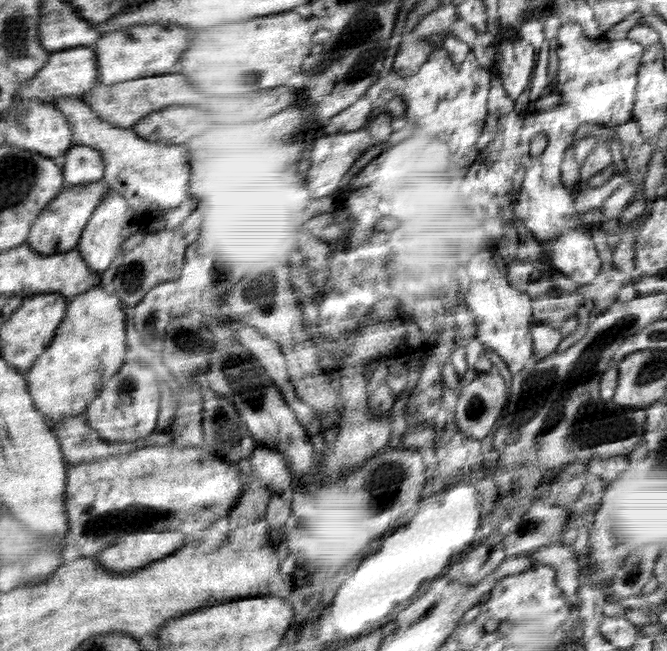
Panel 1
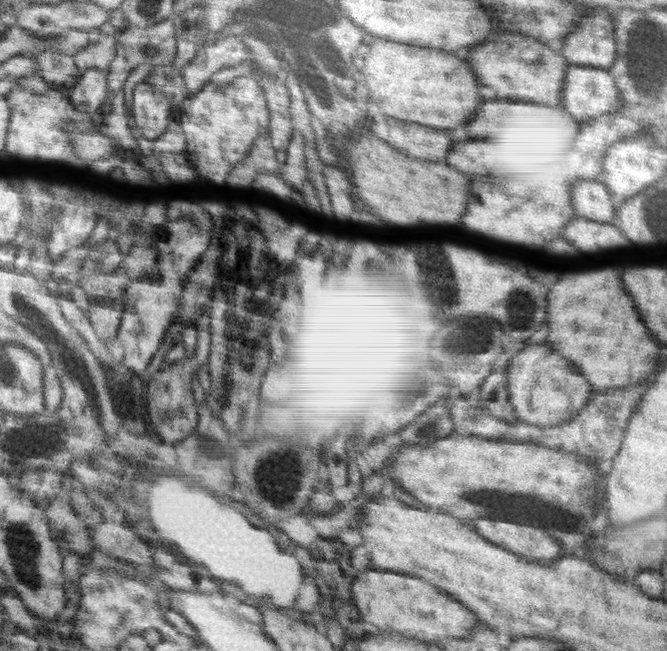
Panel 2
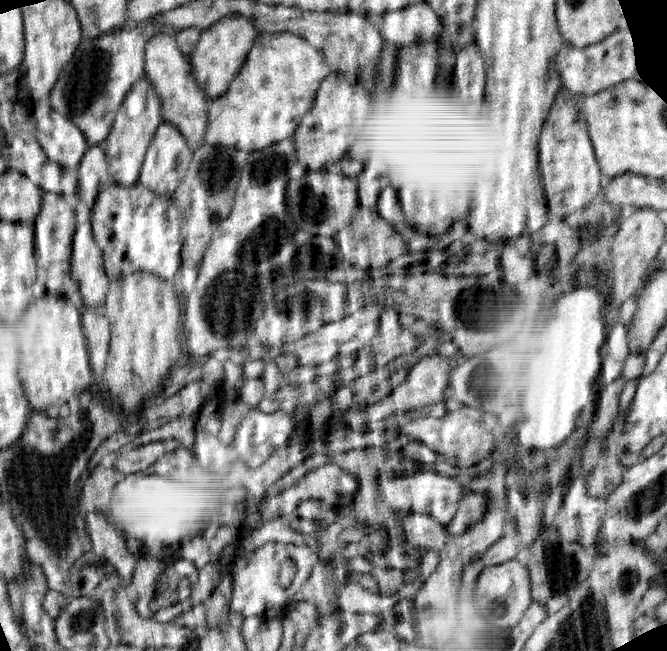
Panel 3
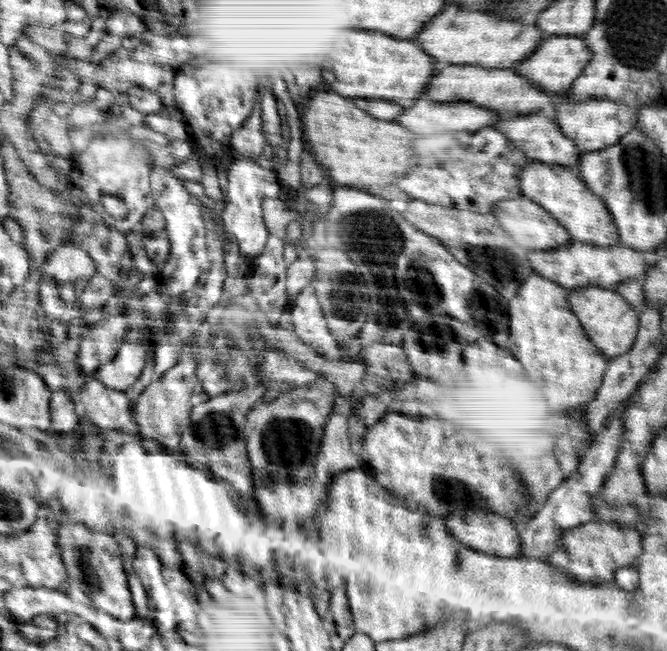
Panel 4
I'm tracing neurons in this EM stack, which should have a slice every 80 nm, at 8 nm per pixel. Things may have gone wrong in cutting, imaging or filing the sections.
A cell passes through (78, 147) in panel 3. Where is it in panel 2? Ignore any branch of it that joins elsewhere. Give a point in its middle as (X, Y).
(634, 164)

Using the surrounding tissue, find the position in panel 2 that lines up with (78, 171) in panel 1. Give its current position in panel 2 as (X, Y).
(606, 212)

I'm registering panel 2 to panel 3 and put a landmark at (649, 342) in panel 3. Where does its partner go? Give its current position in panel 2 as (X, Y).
(192, 618)

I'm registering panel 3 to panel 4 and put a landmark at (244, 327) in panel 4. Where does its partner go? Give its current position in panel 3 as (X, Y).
(367, 397)

